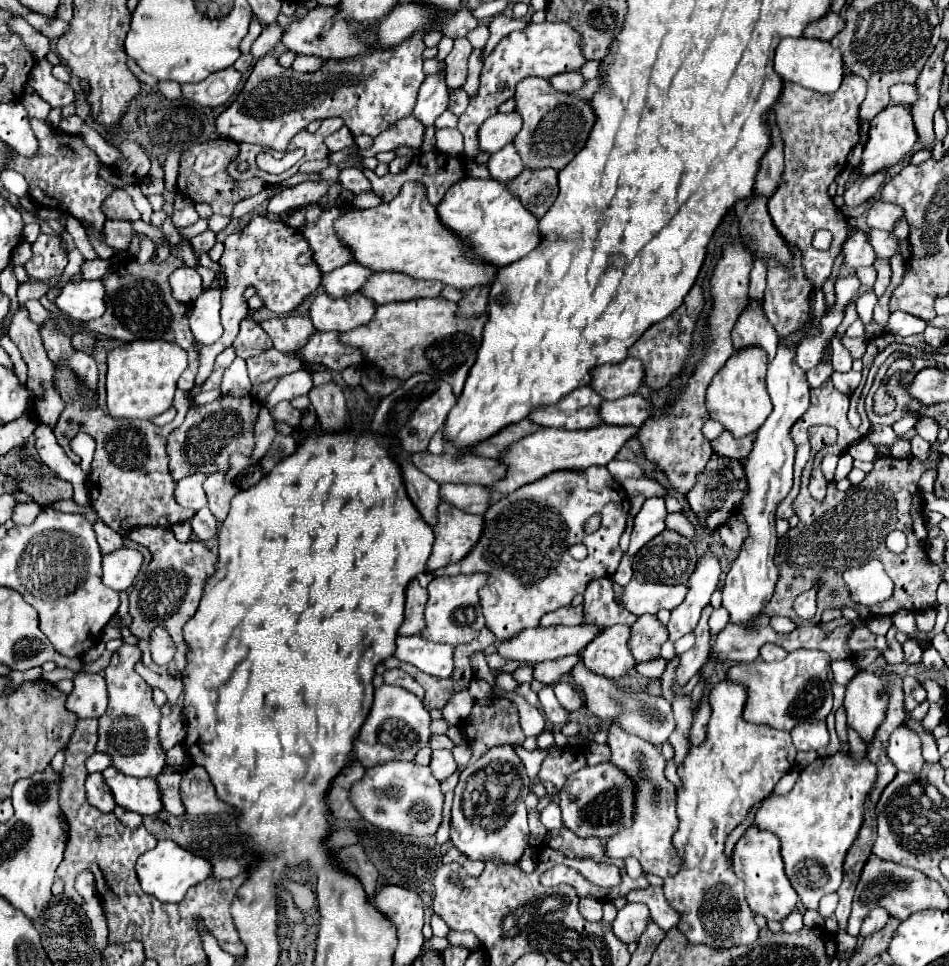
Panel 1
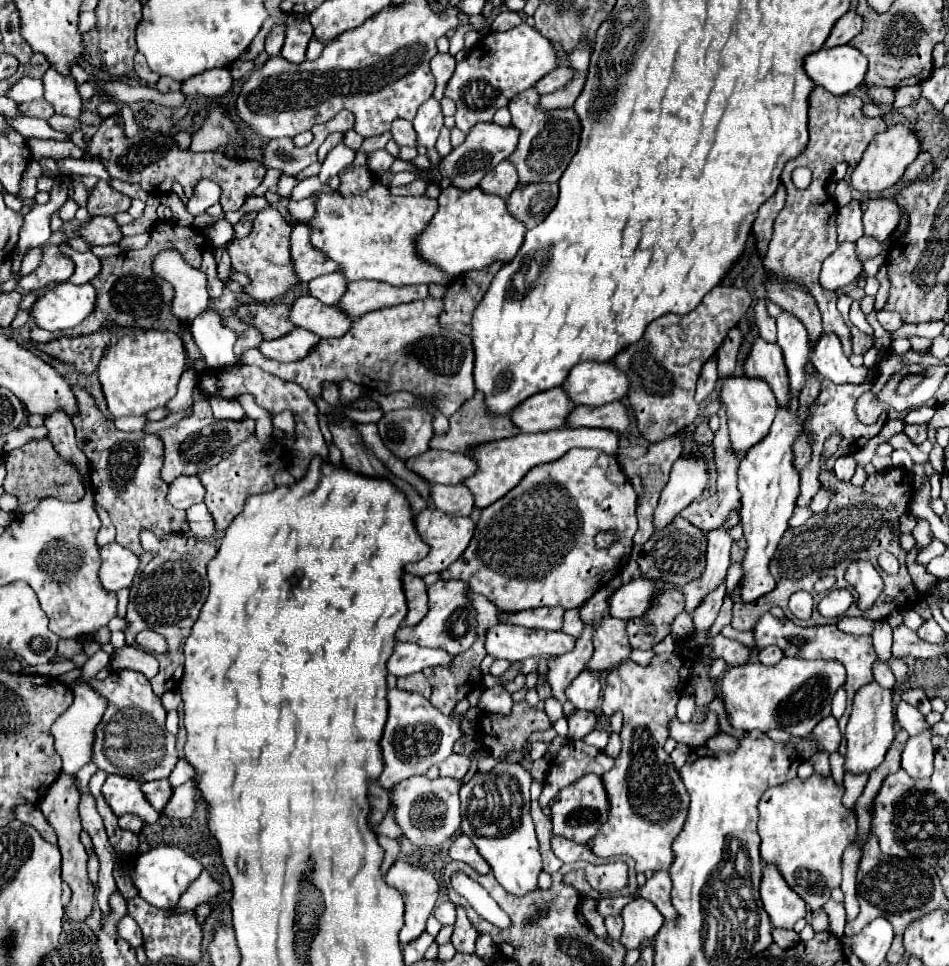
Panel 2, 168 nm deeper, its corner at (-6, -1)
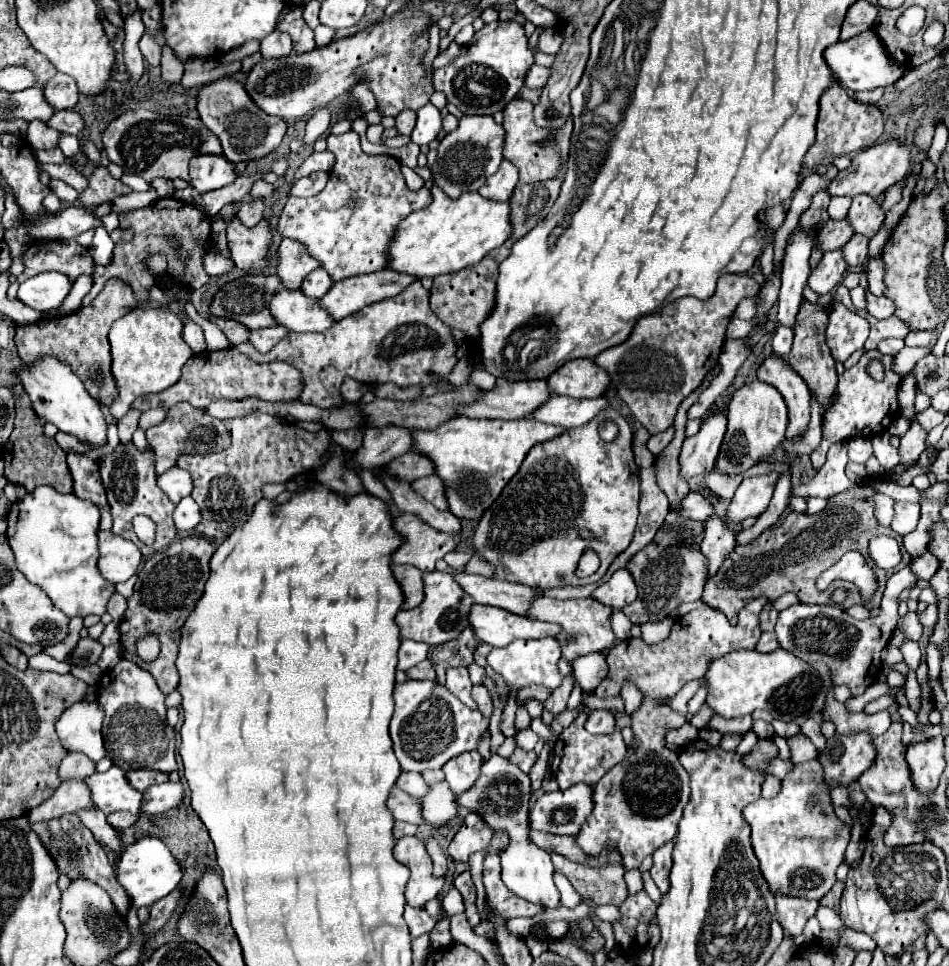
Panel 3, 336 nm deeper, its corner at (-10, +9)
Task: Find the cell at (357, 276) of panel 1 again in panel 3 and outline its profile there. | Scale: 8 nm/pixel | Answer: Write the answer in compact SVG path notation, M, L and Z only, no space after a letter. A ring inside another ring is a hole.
M317 267L317 269L313 269L313 271L303 279L301 291L303 291L307 297L311 297L311 299L321 299L321 297L329 291L331 285L333 285L333 281L331 281L331 277L327 275L327 271L321 269L321 267Z

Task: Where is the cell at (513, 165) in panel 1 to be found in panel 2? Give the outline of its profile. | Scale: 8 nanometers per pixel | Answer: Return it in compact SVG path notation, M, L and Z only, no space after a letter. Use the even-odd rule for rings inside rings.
M505 159L481 179L479 187L487 193L493 193L493 195L507 199L511 195L511 191L517 187L517 183L519 183L517 181L517 169L509 159Z

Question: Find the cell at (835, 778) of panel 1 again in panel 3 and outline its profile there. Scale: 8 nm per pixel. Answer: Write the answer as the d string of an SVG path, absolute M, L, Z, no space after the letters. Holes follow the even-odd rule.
M817 761L795 765L783 779L777 797L759 797L743 811L743 817L751 827L751 843L759 859L761 875L765 875L773 895L821 899L837 881L835 871L845 859L851 827L837 819L831 797L825 793L821 781L823 769ZM811 793L817 793L821 803L813 811L807 811L805 803Z

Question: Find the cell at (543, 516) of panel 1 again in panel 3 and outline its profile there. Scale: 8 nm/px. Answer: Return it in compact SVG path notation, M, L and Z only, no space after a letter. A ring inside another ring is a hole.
M609 407L609 411L601 411L601 415L593 419L593 423L587 423L585 427L569 429L565 431L565 435L559 435L557 439L549 439L549 443L537 443L537 447L533 447L533 451L527 453L517 475L505 485L505 489L501 491L497 501L489 507L489 511L483 513L473 539L473 547L489 563L497 567L495 573L497 579L515 581L529 587L553 589L565 585L595 583L605 575L611 561L629 547L631 537L635 533L637 515L639 515L637 509L640 500L639 467L635 465L633 459L631 441L633 441L633 427L619 411ZM603 419L611 419L619 425L619 437L613 443L605 443L597 433L597 425ZM579 527L587 527L589 531L593 531L597 539L593 541L581 539ZM587 547L599 555L601 567L591 577L579 579L575 575L575 569L579 557Z

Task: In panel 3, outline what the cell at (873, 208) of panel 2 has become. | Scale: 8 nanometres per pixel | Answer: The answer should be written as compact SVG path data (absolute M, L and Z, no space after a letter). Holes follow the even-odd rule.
M859 195L851 203L847 221L853 227L853 233L859 233L859 235L865 235L871 239L879 231L881 223L885 221L885 213L873 197Z

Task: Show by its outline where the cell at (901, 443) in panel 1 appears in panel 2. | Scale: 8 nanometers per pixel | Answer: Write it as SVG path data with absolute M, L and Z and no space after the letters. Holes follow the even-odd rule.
M907 425L903 429L903 433L915 443L915 445L921 445L923 441L927 441L927 425Z

